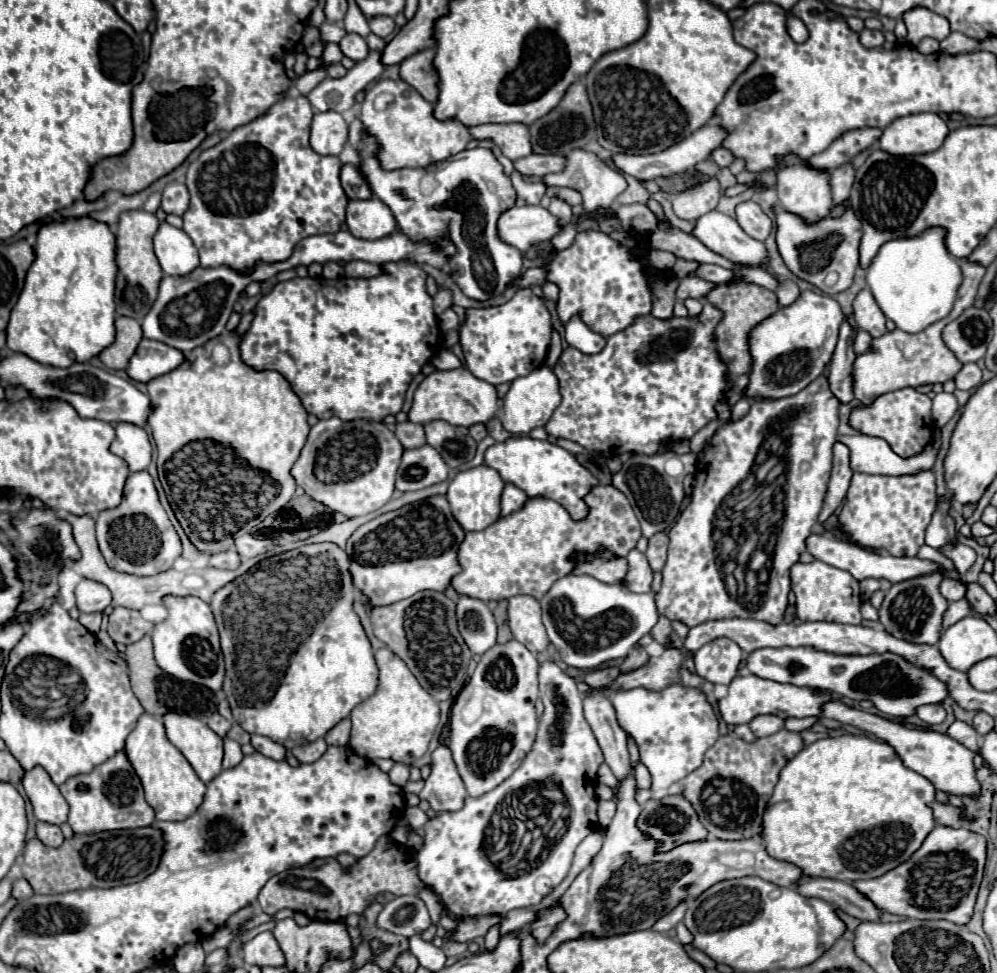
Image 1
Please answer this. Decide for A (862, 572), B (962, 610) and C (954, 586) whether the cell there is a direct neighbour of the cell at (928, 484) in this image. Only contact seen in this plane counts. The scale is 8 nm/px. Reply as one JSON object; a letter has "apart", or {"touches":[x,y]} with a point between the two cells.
{"A":{"touches":[897,556]},"B":"apart","C":"apart"}

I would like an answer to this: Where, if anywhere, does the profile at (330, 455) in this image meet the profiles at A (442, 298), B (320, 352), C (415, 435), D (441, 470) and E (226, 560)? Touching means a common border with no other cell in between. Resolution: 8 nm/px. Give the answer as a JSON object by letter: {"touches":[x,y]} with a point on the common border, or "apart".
{"A":"apart","B":{"touches":[350,420]},"C":{"touches":[399,441]},"D":{"touches":[399,465]},"E":"apart"}

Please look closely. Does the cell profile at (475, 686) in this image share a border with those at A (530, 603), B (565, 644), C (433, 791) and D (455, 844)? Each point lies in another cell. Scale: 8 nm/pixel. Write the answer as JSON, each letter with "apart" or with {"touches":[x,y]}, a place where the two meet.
{"A":{"touches":[519,641]},"B":"apart","C":{"touches":[457,770]},"D":{"touches":[514,770]}}

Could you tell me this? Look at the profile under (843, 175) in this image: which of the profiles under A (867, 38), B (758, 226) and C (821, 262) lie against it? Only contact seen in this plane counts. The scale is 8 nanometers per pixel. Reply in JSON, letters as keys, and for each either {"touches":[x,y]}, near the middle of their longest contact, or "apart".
{"A":"apart","B":"apart","C":{"touches":[842,209]}}

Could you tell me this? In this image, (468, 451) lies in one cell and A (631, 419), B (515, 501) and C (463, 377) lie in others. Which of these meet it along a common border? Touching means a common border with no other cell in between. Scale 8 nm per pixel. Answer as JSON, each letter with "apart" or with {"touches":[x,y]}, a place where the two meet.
{"A":"apart","B":"apart","C":{"touches":[447,422]}}

